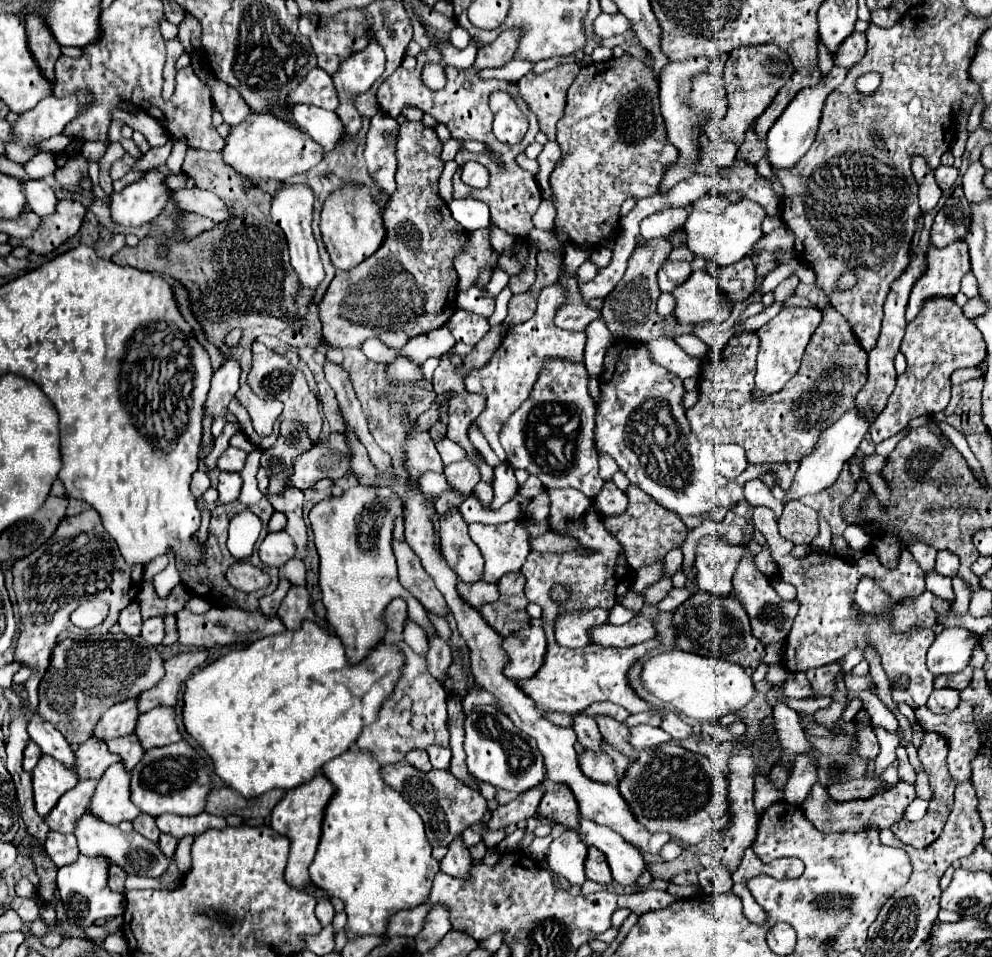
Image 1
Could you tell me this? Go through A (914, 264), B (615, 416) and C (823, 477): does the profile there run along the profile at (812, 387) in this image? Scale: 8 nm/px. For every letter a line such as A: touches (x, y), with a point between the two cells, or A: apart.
A: touches (859, 391)
B: touches (688, 421)
C: touches (824, 430)

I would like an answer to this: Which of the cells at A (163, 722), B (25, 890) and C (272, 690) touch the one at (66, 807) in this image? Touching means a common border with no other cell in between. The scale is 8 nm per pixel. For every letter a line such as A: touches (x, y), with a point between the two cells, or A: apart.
A: apart
B: apart
C: apart

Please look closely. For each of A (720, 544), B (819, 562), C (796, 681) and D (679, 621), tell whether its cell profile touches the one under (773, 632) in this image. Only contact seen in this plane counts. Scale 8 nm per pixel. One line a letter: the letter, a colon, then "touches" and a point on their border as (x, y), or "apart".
A: touches (734, 572)
B: touches (794, 618)
C: apart
D: touches (748, 619)

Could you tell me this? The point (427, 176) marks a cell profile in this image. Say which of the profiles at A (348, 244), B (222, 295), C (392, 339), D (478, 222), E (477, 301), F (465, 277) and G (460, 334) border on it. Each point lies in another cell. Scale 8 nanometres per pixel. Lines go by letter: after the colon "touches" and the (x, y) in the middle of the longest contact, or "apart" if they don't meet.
A: touches (376, 250)
B: touches (320, 321)
C: touches (395, 330)
D: touches (454, 219)
E: touches (455, 299)
F: touches (454, 258)
G: touches (450, 316)

